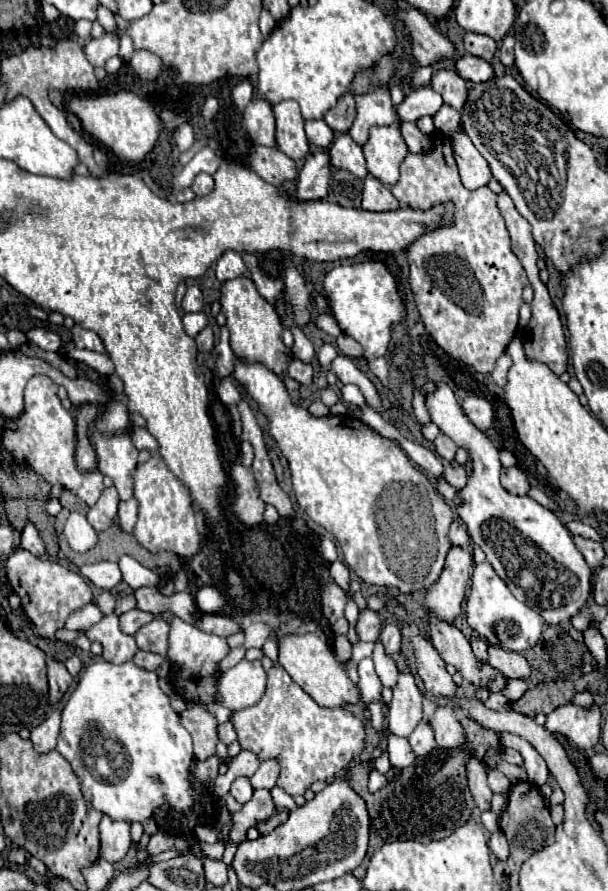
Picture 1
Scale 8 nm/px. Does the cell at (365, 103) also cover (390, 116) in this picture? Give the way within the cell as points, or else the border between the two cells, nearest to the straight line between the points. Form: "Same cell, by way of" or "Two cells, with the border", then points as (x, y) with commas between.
Same cell, by way of (377, 112)

